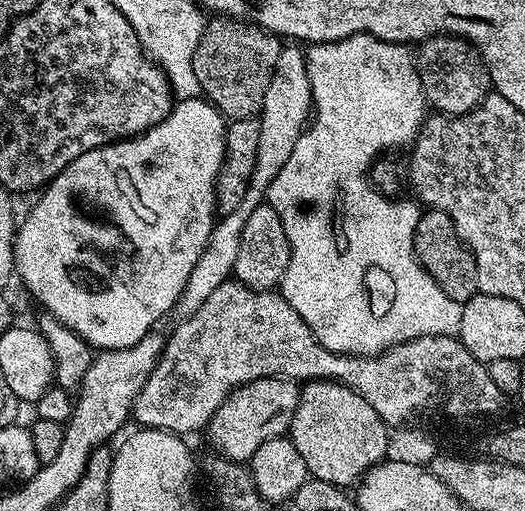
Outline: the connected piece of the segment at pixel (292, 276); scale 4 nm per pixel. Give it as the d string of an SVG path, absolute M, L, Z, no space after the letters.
M354 35L353 37L342 39L336 43L316 43L308 46L305 54L307 57L307 72L309 73L309 81L311 82L311 101L314 111L313 122L310 126L308 126L307 130L304 131L301 138L297 141L297 145L293 145L293 153L289 156L289 161L285 161L285 165L281 167L281 173L277 175L273 181L273 185L269 185L266 198L266 202L270 203L273 209L277 209L277 217L281 217L281 225L285 225L285 237L291 243L291 260L285 269L281 284L281 294L283 299L285 301L289 301L289 305L293 305L293 309L297 309L297 313L301 313L301 317L305 321L305 325L309 325L309 329L317 337L317 341L321 345L325 345L325 349L329 349L338 355L382 355L383 352L388 351L390 347L396 347L402 343L408 343L417 337L425 337L426 335L458 336L459 326L461 325L463 304L453 301L453 297L449 297L437 285L437 281L433 281L433 277L429 277L429 273L419 263L419 258L416 257L415 250L413 249L413 233L417 229L417 221L419 220L419 216L421 214L420 204L411 197L408 197L408 199L391 199L395 197L388 197L384 194L384 192L376 189L373 186L372 180L369 178L369 172L372 170L373 164L380 158L380 156L382 156L379 154L381 154L382 151L391 151L394 147L404 147L404 149L410 148L415 142L416 135L419 134L420 127L422 127L425 122L425 114L423 115L423 107L425 108L425 96L423 93L423 86L421 85L421 77L419 76L416 52L412 50L410 46L401 43L386 43L385 41L381 41L372 35Z

